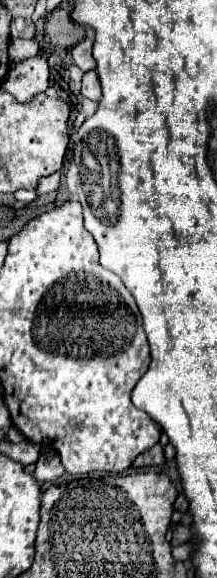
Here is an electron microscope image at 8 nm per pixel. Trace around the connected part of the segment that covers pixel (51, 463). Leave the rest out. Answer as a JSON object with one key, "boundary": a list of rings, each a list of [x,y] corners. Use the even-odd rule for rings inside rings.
{"boundary":[[[50,449],[50,453],[42,453],[38,463],[36,463],[36,469],[32,473],[32,477],[38,481],[38,483],[50,483],[54,479],[58,479],[60,475],[64,475],[64,467],[58,459],[58,455]]]}

